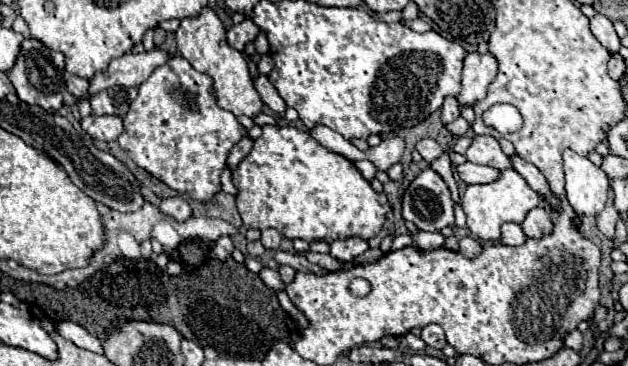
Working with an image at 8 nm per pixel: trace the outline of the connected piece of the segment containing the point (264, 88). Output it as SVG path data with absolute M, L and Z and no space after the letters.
M259 74L259 78L255 80L255 88L257 88L257 92L259 92L261 100L263 100L263 102L273 110L273 112L283 114L283 112L287 110L287 106L285 106L285 102L283 102L283 98L277 94L275 86L269 82L269 78L267 78L267 76Z

